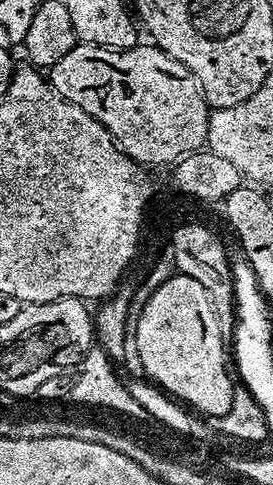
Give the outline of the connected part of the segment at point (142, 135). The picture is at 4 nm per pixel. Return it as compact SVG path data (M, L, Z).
M79 43L55 65L49 66L48 80L60 96L68 99L68 103L84 107L92 119L99 121L114 136L116 144L121 145L124 152L143 167L169 166L189 154L199 152L206 145L208 119L212 110L206 103L200 79L196 79L196 75L192 75L192 71L188 71L180 59L172 59L172 55L153 43L139 43L130 49L109 49L103 45Z

